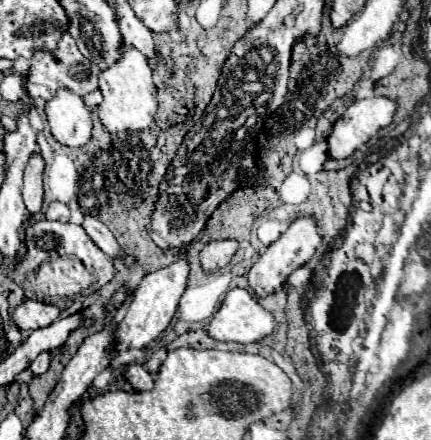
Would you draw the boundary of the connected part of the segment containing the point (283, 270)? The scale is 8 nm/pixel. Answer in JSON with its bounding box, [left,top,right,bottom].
[248,217,320,297]

